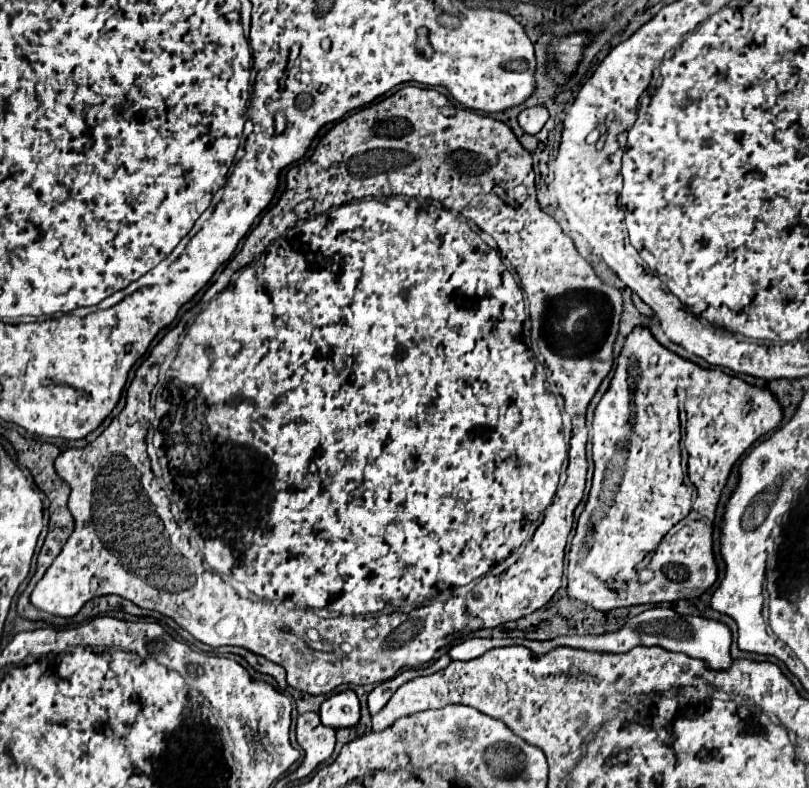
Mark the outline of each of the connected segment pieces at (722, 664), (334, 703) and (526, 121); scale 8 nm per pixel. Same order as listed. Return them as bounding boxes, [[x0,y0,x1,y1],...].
[[450,607,732,671],[320,689,360,729],[518,107,548,135]]

